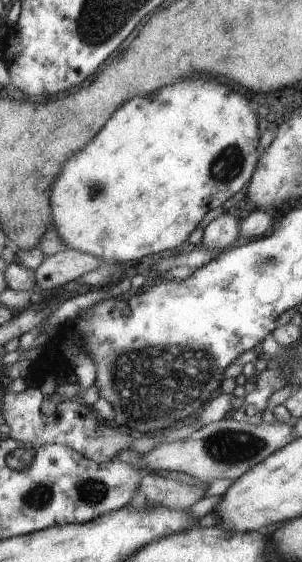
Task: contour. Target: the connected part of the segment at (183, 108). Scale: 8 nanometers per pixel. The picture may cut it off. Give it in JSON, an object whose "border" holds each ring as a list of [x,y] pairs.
{"border":[[[185,79],[173,85],[167,85],[159,91],[153,91],[143,97],[133,97],[110,116],[108,123],[103,127],[103,133],[91,140],[83,148],[83,153],[75,152],[71,161],[63,167],[63,177],[59,177],[59,185],[55,185],[52,191],[51,205],[54,225],[67,248],[75,248],[82,252],[90,253],[95,257],[110,259],[115,263],[125,261],[139,261],[153,253],[169,251],[179,247],[186,239],[192,239],[192,233],[199,226],[200,221],[214,208],[222,205],[227,199],[233,197],[243,185],[250,181],[254,175],[255,161],[259,161],[259,153],[255,151],[259,147],[259,131],[257,131],[257,115],[253,113],[247,97],[239,95],[237,91],[229,89],[227,85],[221,85],[217,81],[203,81],[203,79]]]}

